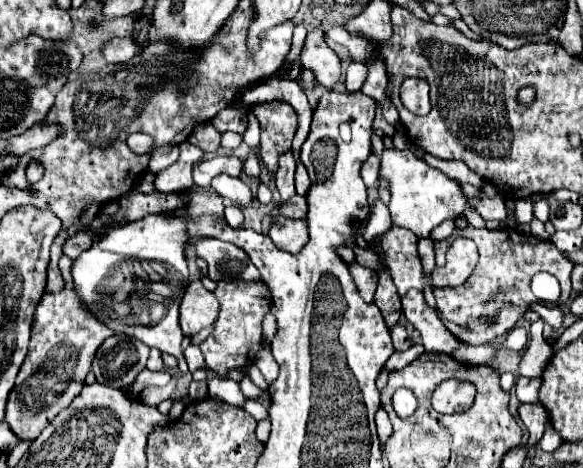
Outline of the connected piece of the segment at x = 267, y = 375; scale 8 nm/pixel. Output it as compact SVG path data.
M264 345L264 347L256 353L254 365L260 369L260 373L264 375L264 379L266 379L268 383L272 383L272 381L278 377L278 363L274 361L274 357L272 357L268 345Z

